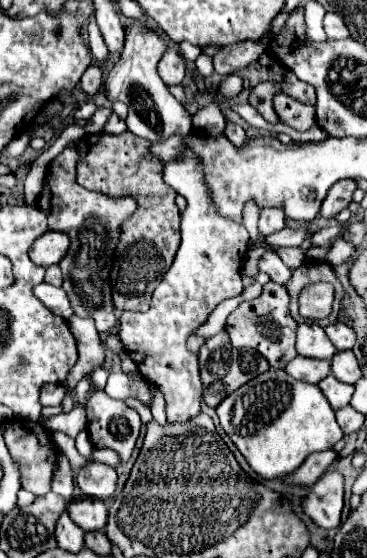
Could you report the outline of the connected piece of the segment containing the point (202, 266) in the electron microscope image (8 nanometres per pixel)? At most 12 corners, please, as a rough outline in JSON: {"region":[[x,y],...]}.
{"region":[[192,148],[164,166],[188,200],[150,310],[118,336],[162,390],[168,424],[200,414],[186,338],[244,290],[242,224],[218,214]]}

